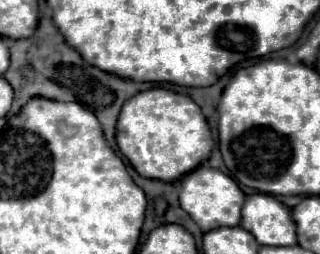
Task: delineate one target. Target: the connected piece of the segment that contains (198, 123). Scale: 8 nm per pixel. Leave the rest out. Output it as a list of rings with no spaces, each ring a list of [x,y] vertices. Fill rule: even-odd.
[[[162,87],[142,91],[124,103],[116,125],[116,143],[138,175],[160,181],[176,181],[196,169],[210,157],[214,147],[200,107],[188,95]]]

